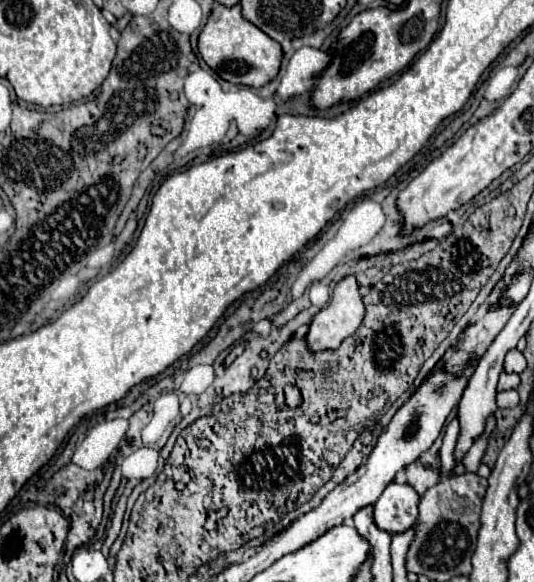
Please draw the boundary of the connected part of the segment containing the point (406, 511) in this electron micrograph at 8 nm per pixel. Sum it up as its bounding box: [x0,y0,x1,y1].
[374,482,420,534]

